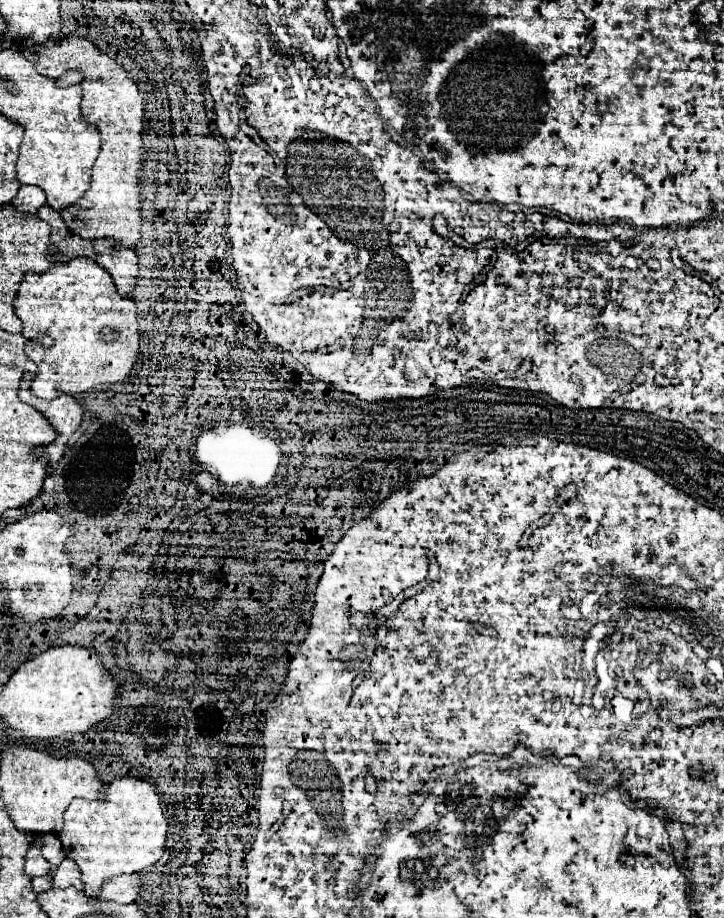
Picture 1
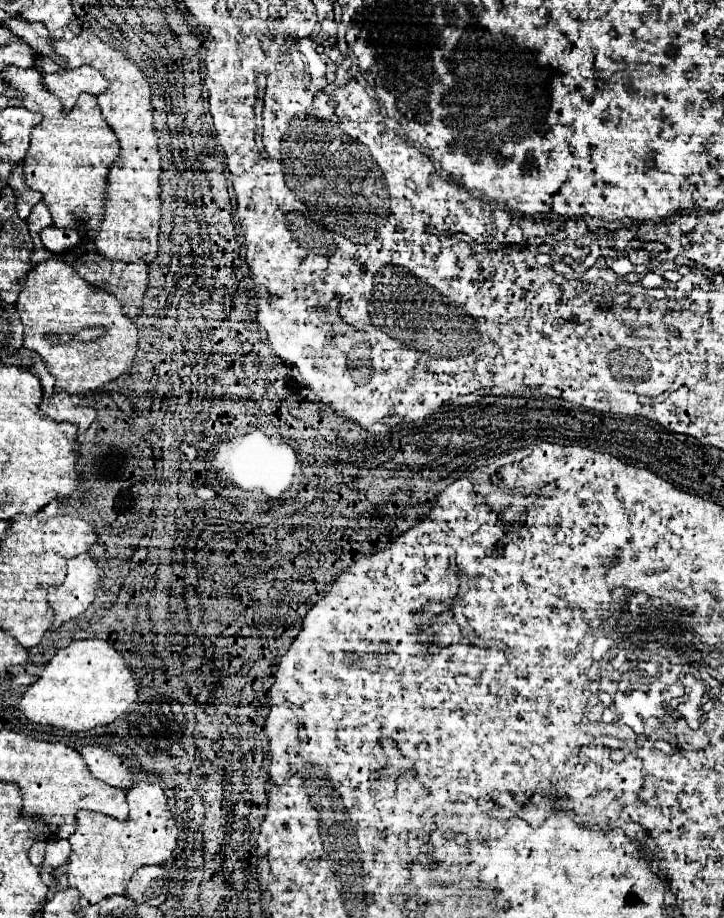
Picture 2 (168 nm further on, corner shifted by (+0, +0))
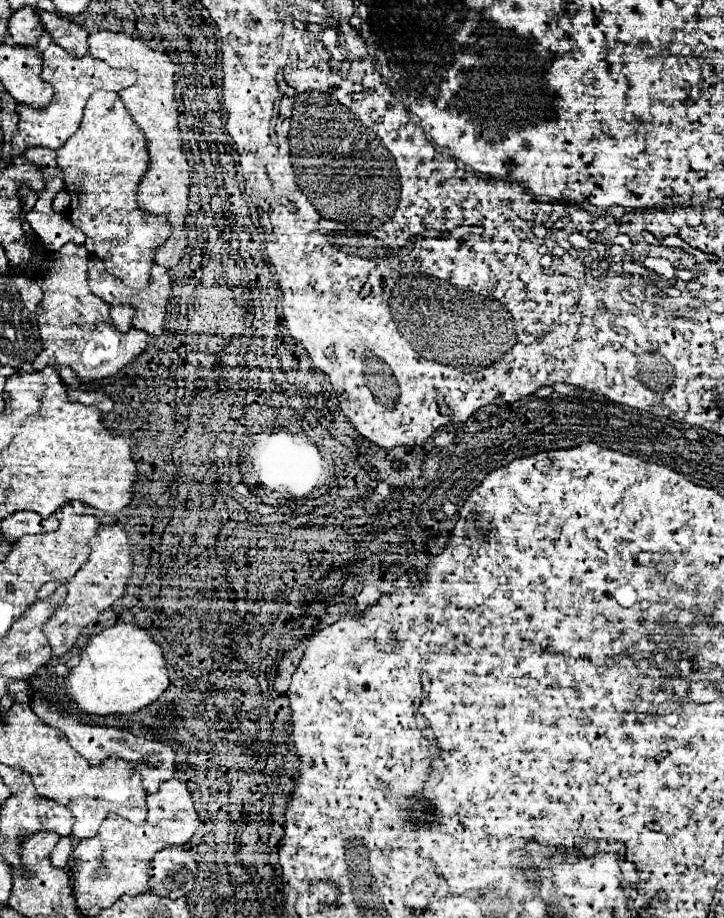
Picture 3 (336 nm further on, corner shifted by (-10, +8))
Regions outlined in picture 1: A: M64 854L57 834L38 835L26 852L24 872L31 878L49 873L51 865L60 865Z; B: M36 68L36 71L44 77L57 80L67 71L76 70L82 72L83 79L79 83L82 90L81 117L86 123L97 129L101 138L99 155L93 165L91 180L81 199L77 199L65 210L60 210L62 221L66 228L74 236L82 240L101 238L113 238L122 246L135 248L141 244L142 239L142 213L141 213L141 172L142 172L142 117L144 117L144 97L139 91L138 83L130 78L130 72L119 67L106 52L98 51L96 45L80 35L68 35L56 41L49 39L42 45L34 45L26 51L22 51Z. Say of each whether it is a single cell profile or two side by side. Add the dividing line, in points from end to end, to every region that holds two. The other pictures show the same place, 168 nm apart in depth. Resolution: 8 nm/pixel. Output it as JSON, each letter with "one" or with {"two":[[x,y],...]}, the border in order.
{"A":{"two":[[43,835],[41,854],[51,864]]},"B":"one"}

